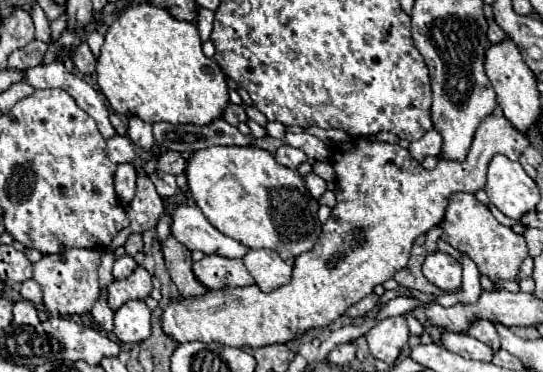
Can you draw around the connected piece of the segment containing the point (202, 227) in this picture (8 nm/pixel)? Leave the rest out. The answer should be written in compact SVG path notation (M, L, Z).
M180 205L174 211L172 235L190 251L202 251L204 255L224 255L228 259L240 259L248 253L248 247L212 227L198 207Z

